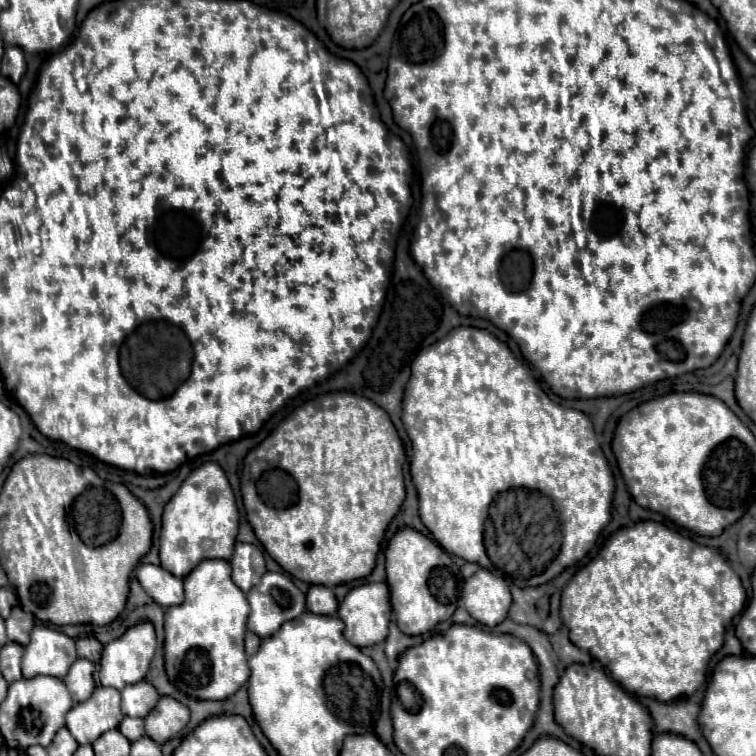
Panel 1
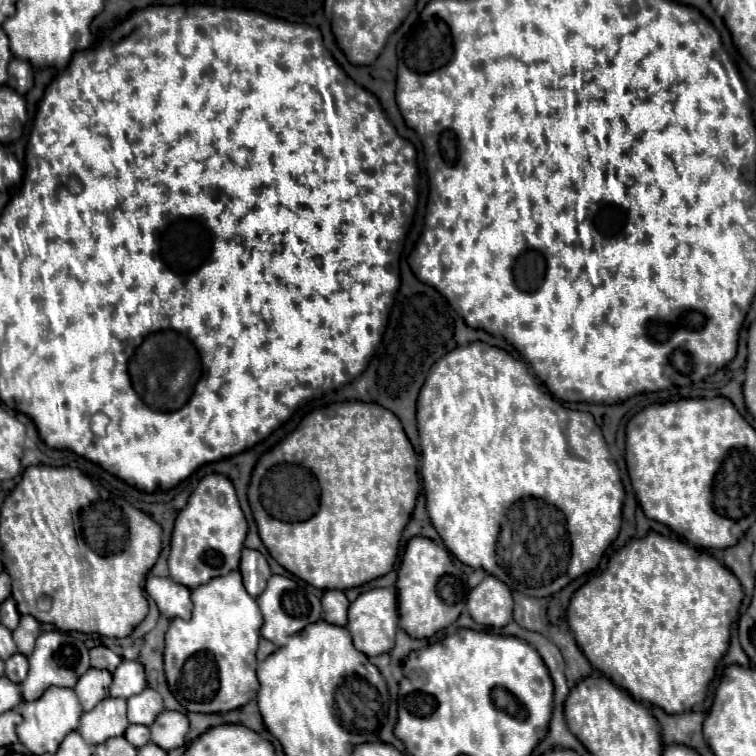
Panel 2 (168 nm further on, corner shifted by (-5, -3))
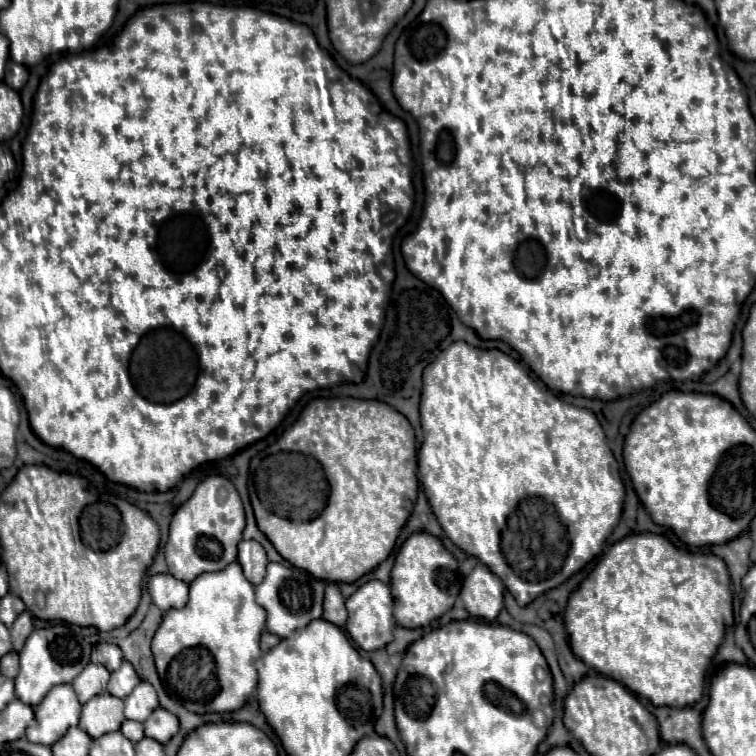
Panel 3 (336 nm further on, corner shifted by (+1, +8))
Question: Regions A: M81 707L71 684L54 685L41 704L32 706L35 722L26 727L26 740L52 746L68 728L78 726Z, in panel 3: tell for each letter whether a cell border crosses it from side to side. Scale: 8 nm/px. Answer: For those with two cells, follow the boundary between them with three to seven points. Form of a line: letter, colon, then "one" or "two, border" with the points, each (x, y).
A: one

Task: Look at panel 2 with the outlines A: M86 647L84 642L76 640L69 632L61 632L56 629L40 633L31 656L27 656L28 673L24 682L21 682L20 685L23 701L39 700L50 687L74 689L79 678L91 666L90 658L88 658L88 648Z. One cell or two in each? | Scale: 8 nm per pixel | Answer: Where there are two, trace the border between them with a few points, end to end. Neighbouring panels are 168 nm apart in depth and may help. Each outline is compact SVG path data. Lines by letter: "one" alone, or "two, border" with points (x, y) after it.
A: one

